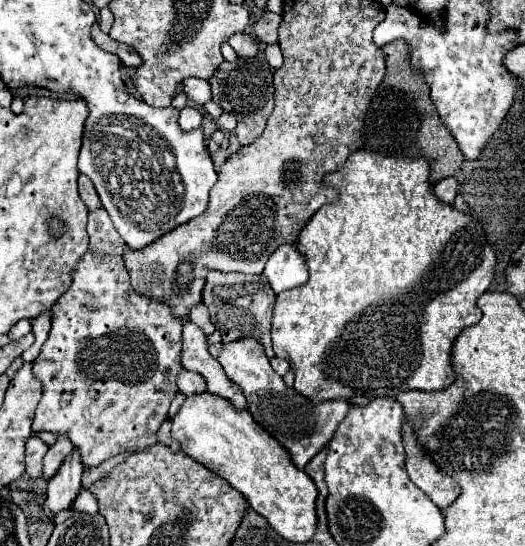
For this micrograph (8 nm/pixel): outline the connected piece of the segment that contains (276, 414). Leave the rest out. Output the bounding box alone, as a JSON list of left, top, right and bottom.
[218,339,348,469]

